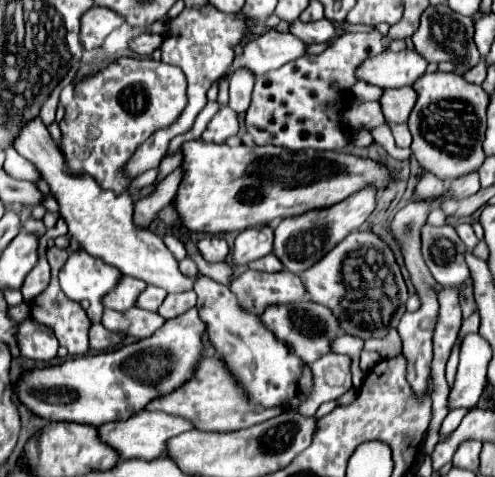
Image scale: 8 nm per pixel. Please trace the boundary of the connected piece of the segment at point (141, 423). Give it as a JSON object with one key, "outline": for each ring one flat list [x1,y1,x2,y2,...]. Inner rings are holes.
{"outline":[[142,410,124,422,108,422,108,424,100,426,100,438,106,444,110,444,114,450,118,450,120,458,124,458,124,460,130,460,130,458,150,460,150,458,166,456,168,454,168,440,174,436,180,436,188,430,194,430,194,426,180,416]]}

